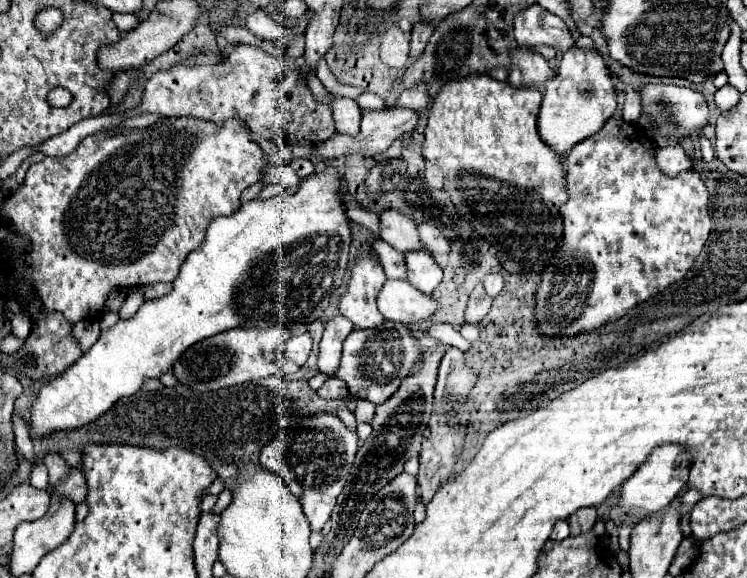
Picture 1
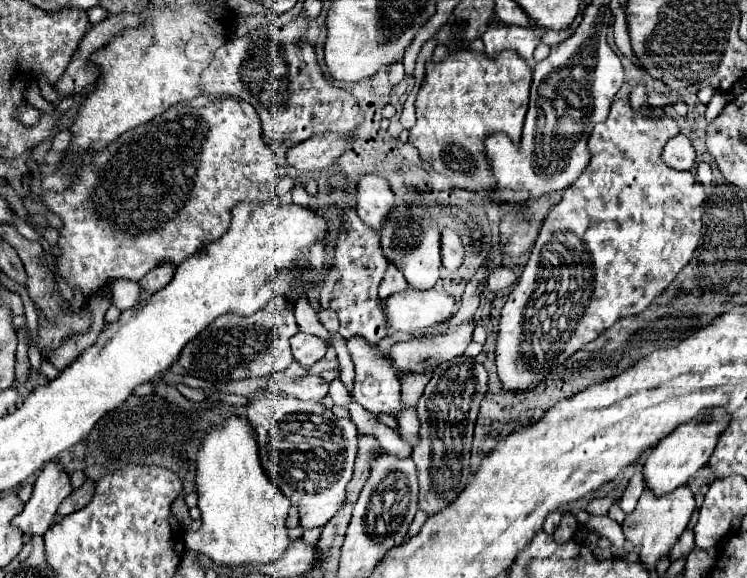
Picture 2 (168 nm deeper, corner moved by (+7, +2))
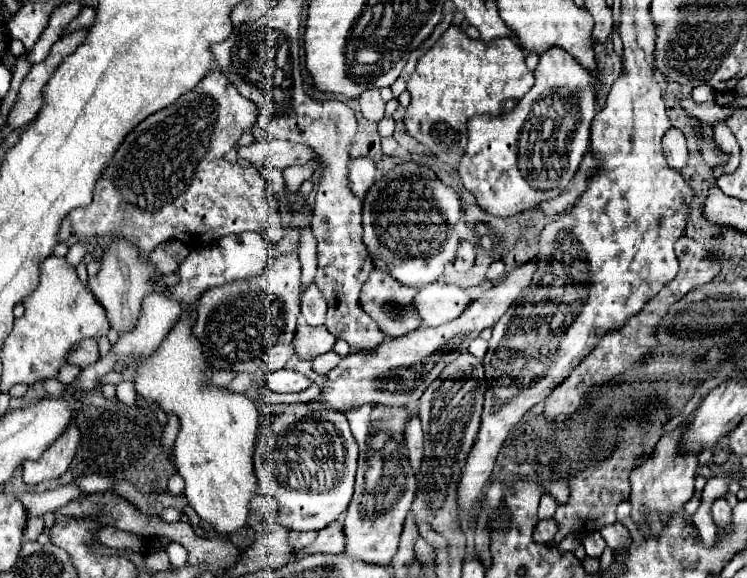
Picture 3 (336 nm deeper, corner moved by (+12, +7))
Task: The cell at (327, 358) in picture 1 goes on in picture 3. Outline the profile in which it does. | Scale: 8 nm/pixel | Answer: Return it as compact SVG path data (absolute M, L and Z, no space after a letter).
M316 283L308 285L302 291L302 295L300 295L300 309L302 309L302 317L304 317L304 321L308 325L324 325L328 301L326 301L324 293L318 289Z

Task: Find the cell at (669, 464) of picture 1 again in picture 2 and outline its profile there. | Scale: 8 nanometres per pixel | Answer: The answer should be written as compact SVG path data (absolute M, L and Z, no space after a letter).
M713 412L713 416L699 416L693 424L683 424L681 428L673 430L665 440L661 440L649 452L647 462L643 464L645 488L655 496L663 496L677 490L679 486L685 486L689 478L707 464L717 444L717 432L725 428L725 420L729 420L729 416L721 416L721 412Z

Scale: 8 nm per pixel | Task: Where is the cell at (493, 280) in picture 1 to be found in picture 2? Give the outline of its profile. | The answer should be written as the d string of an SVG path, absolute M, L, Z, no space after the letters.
M499 266L499 268L495 268L495 270L489 274L487 288L489 288L489 290L493 290L493 292L499 292L499 290L507 288L511 282L513 282L511 272L509 272L505 266Z

